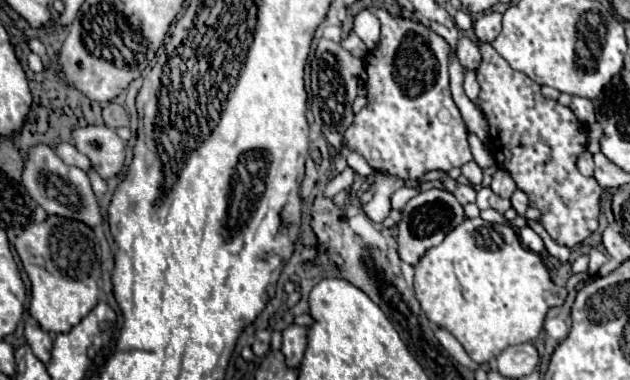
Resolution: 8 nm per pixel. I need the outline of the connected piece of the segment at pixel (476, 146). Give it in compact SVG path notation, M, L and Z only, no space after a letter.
M469 133L469 145L471 145L471 153L473 153L473 159L475 159L475 163L481 167L481 169L485 169L485 167L489 167L489 165L495 165L495 159L491 157L491 153L483 147L483 143L479 141L479 137L475 135L475 133Z

